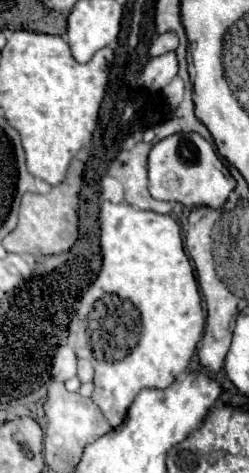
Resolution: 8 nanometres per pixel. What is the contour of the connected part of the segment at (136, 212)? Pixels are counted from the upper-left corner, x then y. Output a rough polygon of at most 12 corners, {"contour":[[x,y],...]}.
{"contour":[[104,201],[80,299],[116,427],[186,371],[206,315],[170,215]]}

